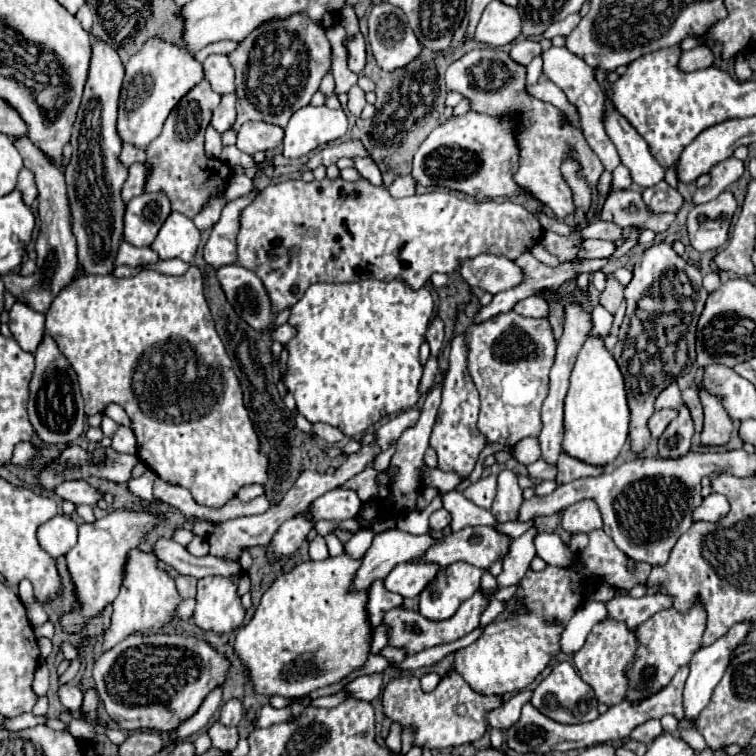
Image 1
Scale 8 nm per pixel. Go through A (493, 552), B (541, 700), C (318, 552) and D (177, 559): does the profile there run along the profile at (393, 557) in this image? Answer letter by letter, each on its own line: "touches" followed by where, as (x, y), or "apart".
A: touches (430, 547)
B: apart
C: apart
D: apart

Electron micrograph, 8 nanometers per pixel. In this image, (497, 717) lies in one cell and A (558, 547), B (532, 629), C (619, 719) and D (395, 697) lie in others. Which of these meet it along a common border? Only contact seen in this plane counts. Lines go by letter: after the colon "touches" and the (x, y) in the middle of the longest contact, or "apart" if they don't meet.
A: apart
B: touches (517, 691)
C: touches (518, 717)
D: touches (491, 710)

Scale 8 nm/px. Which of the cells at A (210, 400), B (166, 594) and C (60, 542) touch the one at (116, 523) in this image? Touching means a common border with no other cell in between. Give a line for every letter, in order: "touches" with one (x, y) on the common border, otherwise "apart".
A: apart
B: touches (124, 575)
C: touches (76, 540)

